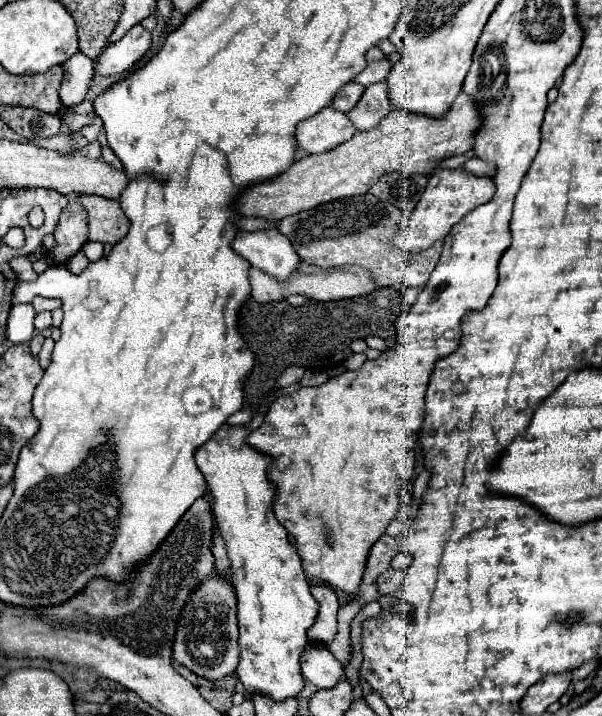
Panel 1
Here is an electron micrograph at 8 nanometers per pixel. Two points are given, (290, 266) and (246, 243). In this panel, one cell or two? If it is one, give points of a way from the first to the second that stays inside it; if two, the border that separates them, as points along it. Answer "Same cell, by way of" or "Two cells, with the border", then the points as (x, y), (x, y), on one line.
Same cell, by way of (274, 249)

